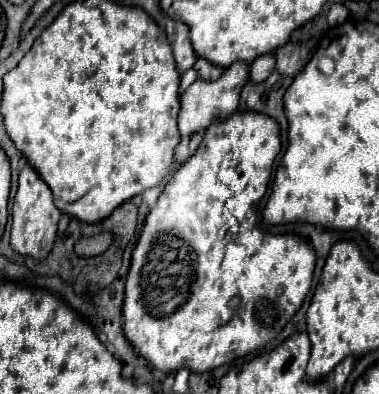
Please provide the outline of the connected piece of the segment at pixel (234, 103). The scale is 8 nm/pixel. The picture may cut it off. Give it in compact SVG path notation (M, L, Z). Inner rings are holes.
M237 61L225 69L225 73L217 81L201 81L197 79L183 95L181 95L181 111L179 111L179 133L181 137L191 137L207 129L217 119L231 117L239 107L239 93L249 79L249 69L245 63Z

